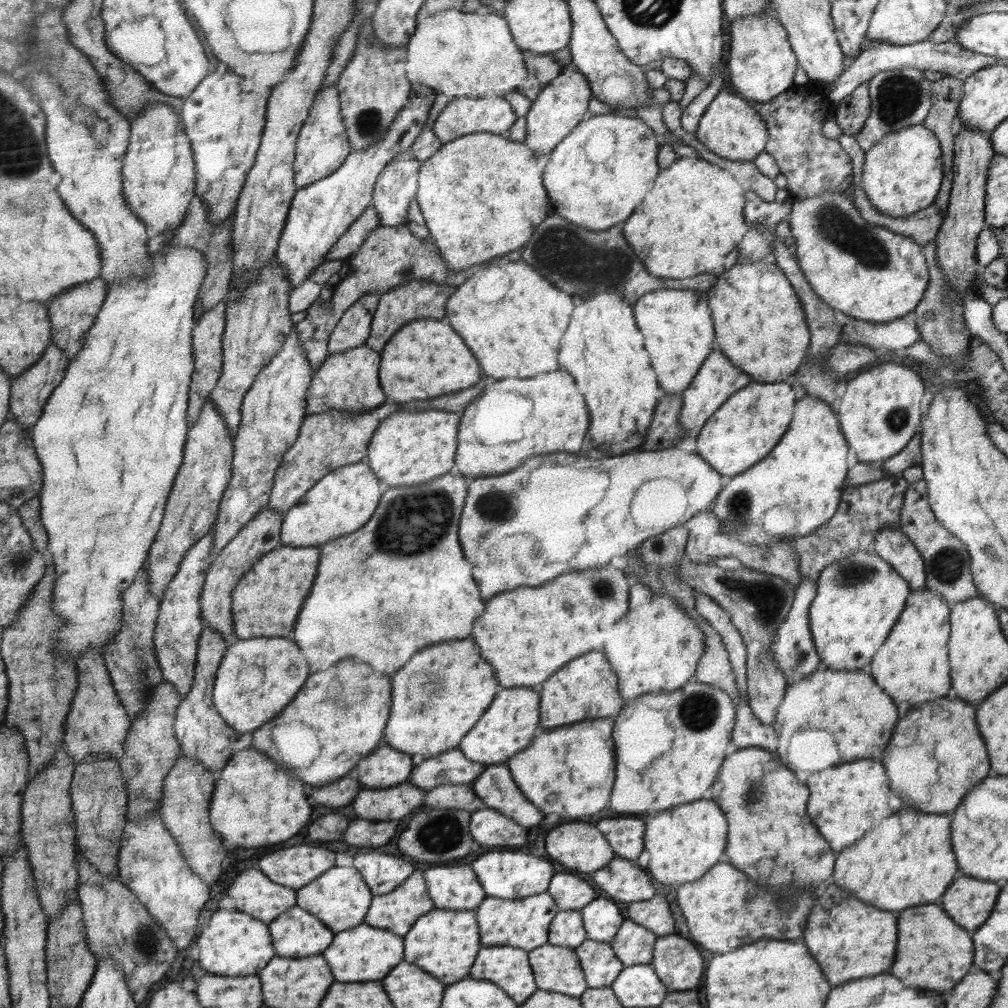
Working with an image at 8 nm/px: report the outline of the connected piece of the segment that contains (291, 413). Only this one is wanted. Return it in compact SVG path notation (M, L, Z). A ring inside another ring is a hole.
M296 326L285 339L283 349L273 362L257 375L252 390L245 395L240 430L234 438L235 454L233 478L220 504L220 512L214 525L218 555L232 543L241 529L257 518L270 504L277 470L284 462L286 452L297 442L308 412L308 390L316 373L307 356L305 345Z

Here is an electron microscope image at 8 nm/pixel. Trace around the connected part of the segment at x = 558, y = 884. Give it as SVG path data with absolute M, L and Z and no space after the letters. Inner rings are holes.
M556 874L548 891L561 911L583 910L597 898L597 890L576 874Z

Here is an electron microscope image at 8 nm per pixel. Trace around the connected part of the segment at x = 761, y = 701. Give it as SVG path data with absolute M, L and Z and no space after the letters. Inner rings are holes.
M689 558L681 561L679 574L685 584L693 588L695 594L703 594L729 613L731 623L745 643L745 684L747 685L747 704L751 714L764 725L770 725L775 716L775 708L785 692L786 680L777 671L773 654L769 650L773 631L779 627L790 609L794 591L782 578L753 570L721 570L717 566L695 563Z

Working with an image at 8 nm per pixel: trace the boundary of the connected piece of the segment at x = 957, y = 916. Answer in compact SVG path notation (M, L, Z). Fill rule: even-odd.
M961 876L949 884L945 894L941 896L941 906L947 916L965 928L969 936L987 920L1000 886L975 880L969 876Z

